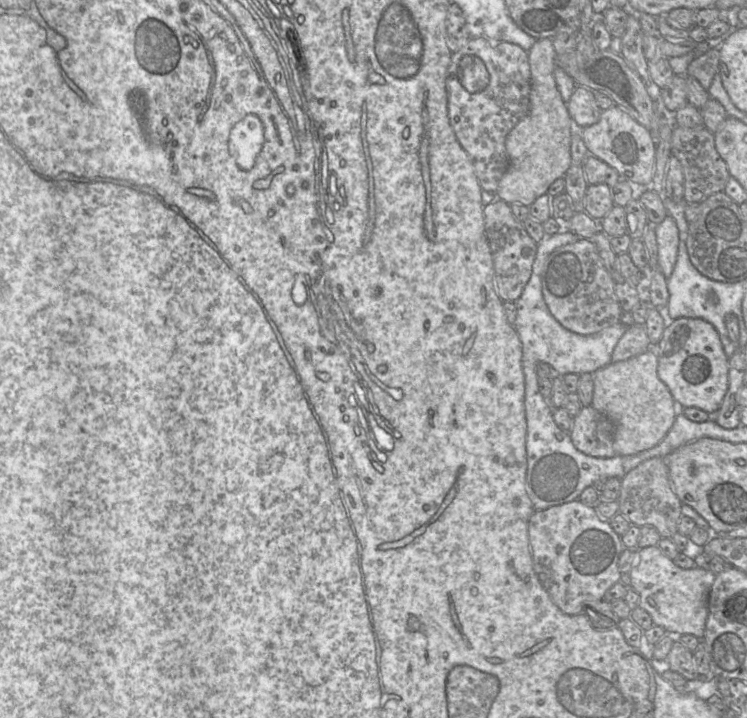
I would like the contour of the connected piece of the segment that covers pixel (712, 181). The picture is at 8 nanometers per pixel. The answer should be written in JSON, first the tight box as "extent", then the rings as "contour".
{"extent":[671,126,730,203],"contour":[[[674,126],[671,136],[671,155],[680,162],[685,178],[684,201],[701,203],[710,195],[724,191],[730,178],[725,161],[715,148],[714,135],[705,126],[686,128]]]}

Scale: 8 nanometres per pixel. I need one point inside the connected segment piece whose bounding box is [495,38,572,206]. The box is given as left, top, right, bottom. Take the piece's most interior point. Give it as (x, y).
(538, 147)

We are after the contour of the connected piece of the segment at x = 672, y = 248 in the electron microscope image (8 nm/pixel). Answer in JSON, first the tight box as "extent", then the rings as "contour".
{"extent":[655,216,679,278],"contour":[[[670,216],[655,226],[658,245],[659,267],[666,278],[673,272],[679,245],[679,230],[675,220]]]}

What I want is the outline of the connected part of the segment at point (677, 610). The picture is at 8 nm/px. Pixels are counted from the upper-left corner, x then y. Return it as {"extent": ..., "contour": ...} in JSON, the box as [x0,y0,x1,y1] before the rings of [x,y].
{"extent":[629,545,715,640],"contour":[[[657,545],[637,549],[637,559],[629,573],[631,586],[640,596],[640,608],[650,614],[655,626],[661,626],[667,632],[692,634],[701,640],[715,576],[701,567],[684,569],[677,566]]]}

